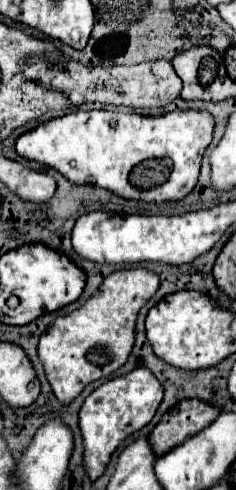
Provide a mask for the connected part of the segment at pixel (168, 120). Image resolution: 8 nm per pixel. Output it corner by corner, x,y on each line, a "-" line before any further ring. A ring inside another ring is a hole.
89,110
71,112
39,124
17,140
17,154
41,166
55,168
73,184
93,184
127,200
183,200
197,184
201,156
213,138
213,118
187,110
163,116

